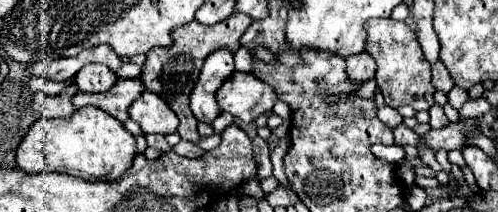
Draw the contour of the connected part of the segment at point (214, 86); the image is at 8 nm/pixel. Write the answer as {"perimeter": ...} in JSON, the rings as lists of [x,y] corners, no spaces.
{"perimeter":[[[220,49],[204,61],[200,77],[190,93],[190,109],[198,121],[212,123],[218,117],[220,109],[216,103],[216,91],[234,73],[232,57],[232,51]]]}

